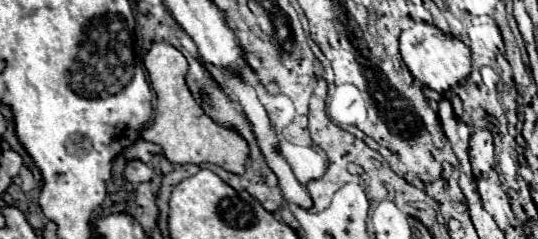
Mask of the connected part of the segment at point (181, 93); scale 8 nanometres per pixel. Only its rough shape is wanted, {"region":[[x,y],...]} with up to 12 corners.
{"region":[[156,42],[144,66],[158,104],[142,138],[172,164],[244,174],[248,144],[210,120],[186,58]]}

